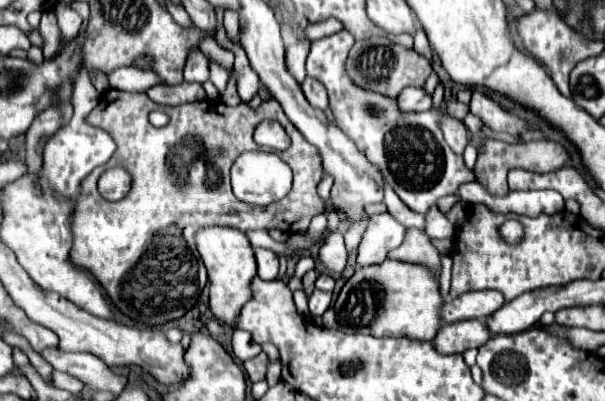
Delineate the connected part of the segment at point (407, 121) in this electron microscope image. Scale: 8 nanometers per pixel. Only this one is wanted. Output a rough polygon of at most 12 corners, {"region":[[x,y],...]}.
{"region":[[345,29],[313,41],[307,75],[337,127],[409,209],[473,181],[445,143],[441,113],[401,113],[357,89]]}

